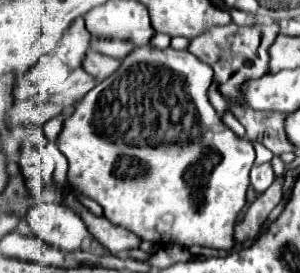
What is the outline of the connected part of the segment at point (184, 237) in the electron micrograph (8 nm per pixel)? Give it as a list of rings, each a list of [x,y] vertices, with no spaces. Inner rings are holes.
[[[150,45],[138,47],[136,51],[132,51],[110,77],[106,77],[102,83],[98,83],[92,91],[86,93],[86,97],[82,101],[76,103],[74,113],[64,123],[64,129],[62,129],[60,137],[58,137],[58,147],[60,147],[60,151],[68,159],[68,181],[80,193],[84,193],[90,199],[94,199],[104,209],[104,217],[110,223],[132,231],[142,241],[150,241],[154,245],[176,243],[176,245],[182,245],[182,247],[202,245],[202,247],[214,247],[214,249],[230,251],[234,247],[234,243],[236,243],[234,241],[234,225],[238,221],[240,211],[246,205],[246,191],[250,187],[248,173],[250,173],[250,167],[254,165],[254,147],[252,147],[250,141],[238,139],[222,123],[222,119],[218,117],[218,113],[214,111],[214,107],[208,101],[208,87],[210,87],[210,83],[212,83],[210,67],[206,63],[202,63],[200,59],[196,59],[188,51],[176,51],[172,47],[168,47],[168,49],[154,49]]]

